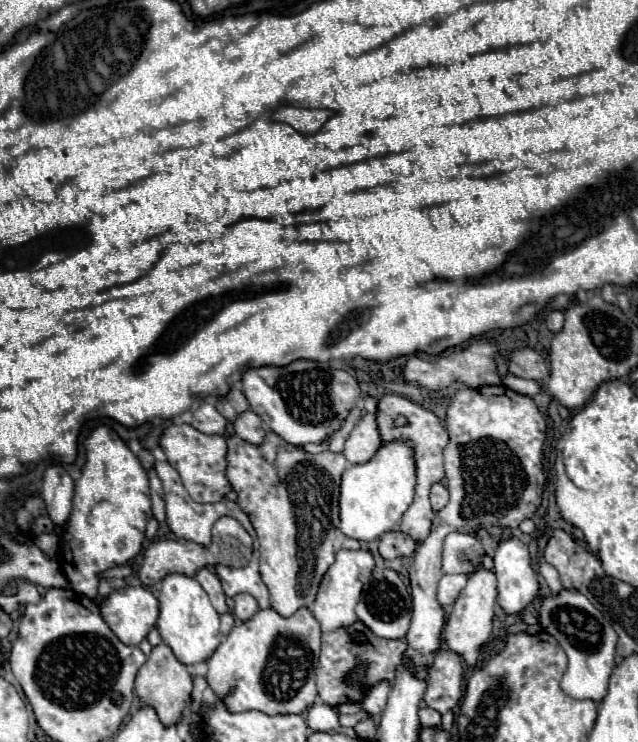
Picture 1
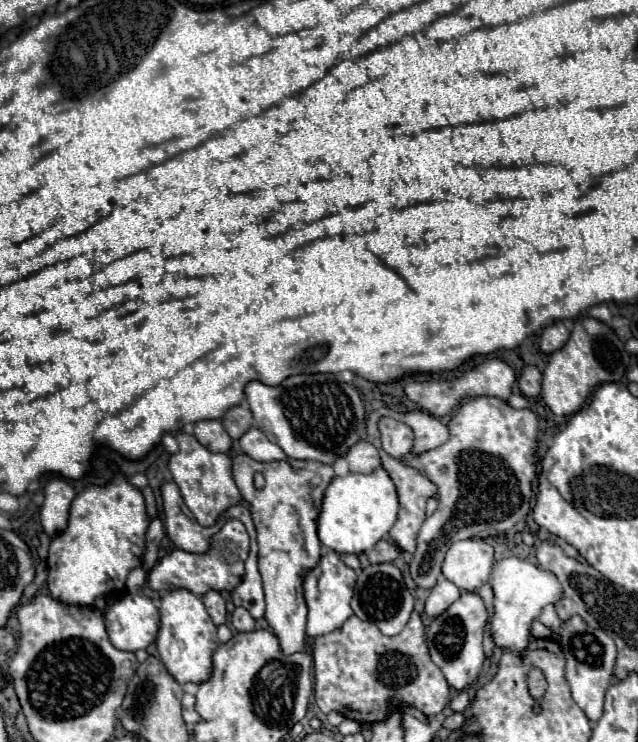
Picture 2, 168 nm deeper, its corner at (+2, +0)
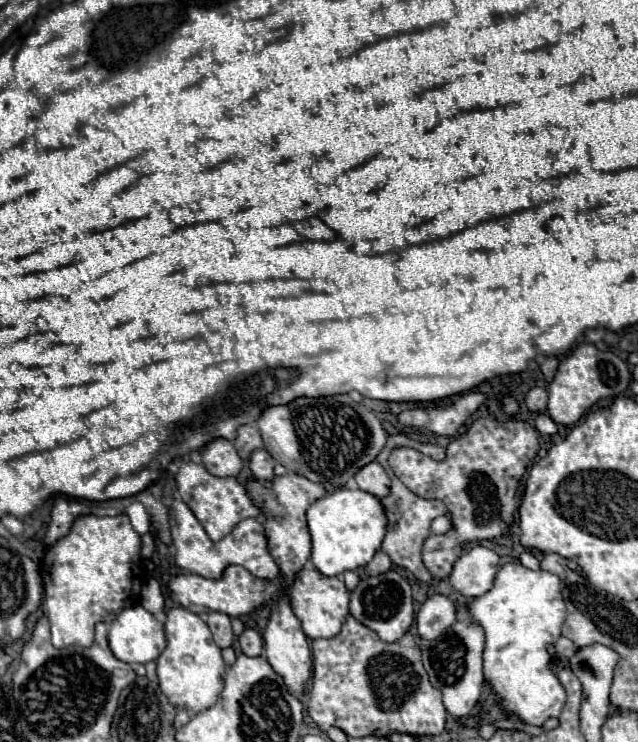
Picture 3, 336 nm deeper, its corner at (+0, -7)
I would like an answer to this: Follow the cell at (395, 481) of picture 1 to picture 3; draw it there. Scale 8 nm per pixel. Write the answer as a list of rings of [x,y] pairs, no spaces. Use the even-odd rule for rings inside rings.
[[[338,488],[316,500],[308,512],[308,530],[312,534],[312,562],[326,576],[338,576],[344,570],[366,566],[386,536],[386,512],[380,498],[364,490]]]

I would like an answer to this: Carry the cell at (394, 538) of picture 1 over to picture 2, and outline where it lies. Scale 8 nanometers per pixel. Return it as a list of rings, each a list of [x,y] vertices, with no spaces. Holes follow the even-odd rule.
[[[378,541],[376,547],[368,553],[368,561],[370,563],[388,563],[388,561],[394,561],[398,557],[398,547],[392,545],[390,541]]]

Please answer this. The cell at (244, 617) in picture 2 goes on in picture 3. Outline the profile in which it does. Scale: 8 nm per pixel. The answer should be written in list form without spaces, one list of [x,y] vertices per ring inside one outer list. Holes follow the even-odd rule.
[[[246,628],[242,634],[240,634],[240,646],[242,646],[242,652],[248,654],[248,656],[260,656],[264,650],[264,642],[262,642],[262,636],[252,630],[252,628]]]

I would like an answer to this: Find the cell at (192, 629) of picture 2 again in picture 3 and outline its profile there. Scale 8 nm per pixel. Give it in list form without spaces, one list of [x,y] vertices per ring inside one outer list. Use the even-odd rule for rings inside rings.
[[[170,608],[166,612],[166,650],[158,656],[158,684],[162,692],[174,706],[184,706],[188,710],[200,712],[210,708],[218,694],[222,692],[224,682],[224,658],[220,648],[212,640],[212,632],[208,624],[194,612],[186,608]]]

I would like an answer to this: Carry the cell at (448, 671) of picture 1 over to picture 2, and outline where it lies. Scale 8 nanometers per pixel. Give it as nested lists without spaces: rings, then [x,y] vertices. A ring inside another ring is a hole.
[[[412,613],[408,625],[402,633],[396,637],[380,635],[378,627],[370,621],[362,621],[356,615],[352,615],[340,629],[320,635],[314,639],[312,655],[316,655],[314,663],[314,699],[322,713],[338,711],[344,717],[364,725],[364,723],[376,723],[384,721],[388,713],[392,713],[398,703],[410,703],[416,709],[420,709],[426,717],[442,713],[442,709],[450,701],[450,687],[442,675],[442,671],[428,659],[428,647],[424,639],[424,625],[418,613]]]

